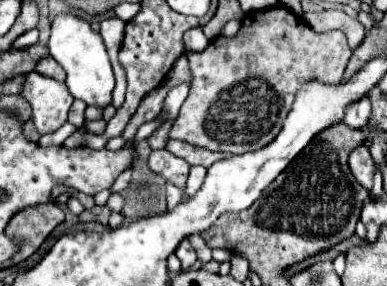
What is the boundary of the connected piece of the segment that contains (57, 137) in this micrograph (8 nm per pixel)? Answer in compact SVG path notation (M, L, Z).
M66 122L61 128L59 128L59 130L55 131L54 133L41 136L38 143L43 147L63 145L66 138L71 136L75 130L75 126Z

